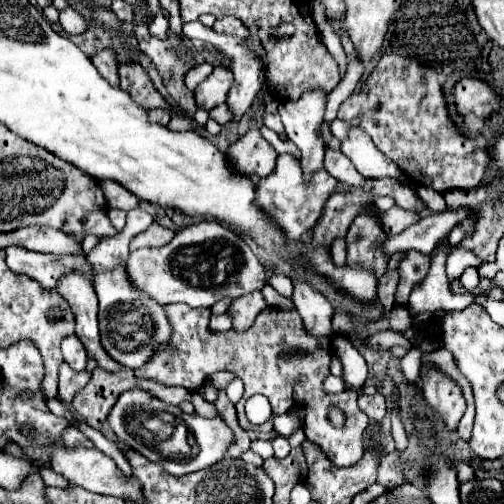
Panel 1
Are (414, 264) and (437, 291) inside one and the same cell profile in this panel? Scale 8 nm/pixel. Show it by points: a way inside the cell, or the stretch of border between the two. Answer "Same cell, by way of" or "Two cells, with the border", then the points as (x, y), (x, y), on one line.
Two cells, with the border (422, 282), (429, 273), (431, 267), (431, 259)

